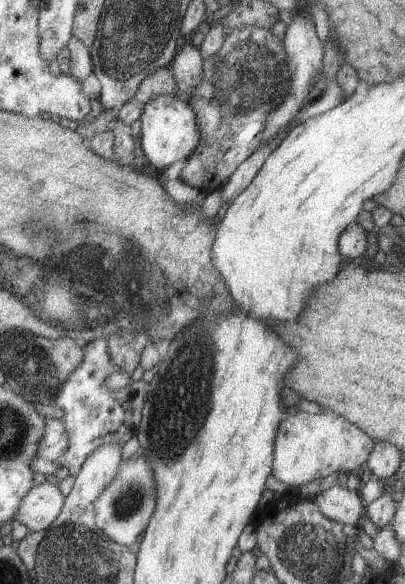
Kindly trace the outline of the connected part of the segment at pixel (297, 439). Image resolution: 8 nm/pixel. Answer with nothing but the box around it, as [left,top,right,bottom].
[272,409,375,490]

